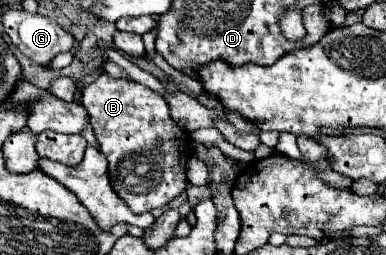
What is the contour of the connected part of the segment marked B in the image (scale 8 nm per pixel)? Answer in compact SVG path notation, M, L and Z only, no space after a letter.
M101 74L81 94L101 152L109 162L111 186L131 212L143 214L161 208L185 190L185 164L191 156L191 138L171 118L163 94L135 80L111 78L109 74Z

